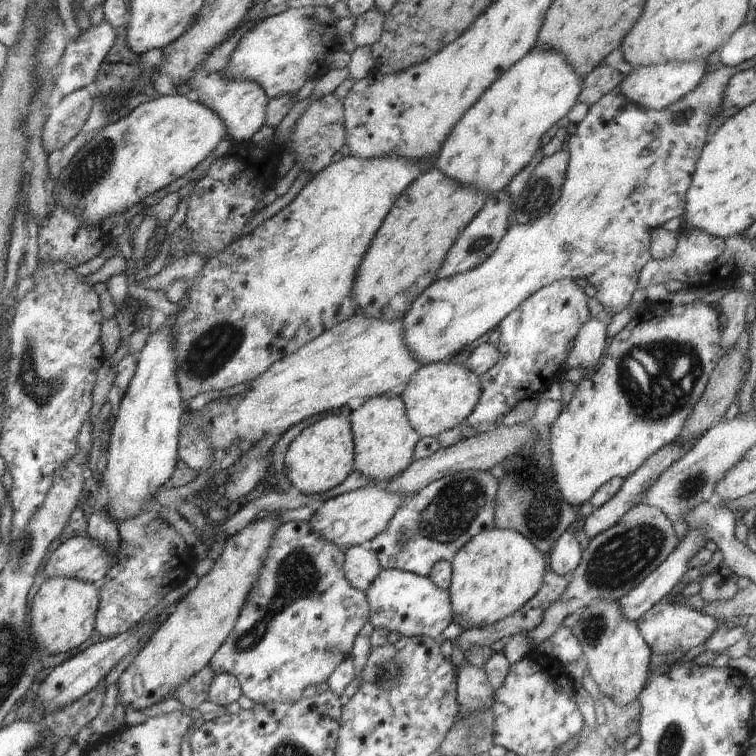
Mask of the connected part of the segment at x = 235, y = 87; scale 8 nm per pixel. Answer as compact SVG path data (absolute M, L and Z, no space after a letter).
M202 68L195 71L188 85L196 85L193 96L213 110L227 128L228 136L233 142L246 142L265 125L265 112L269 103L265 90L254 81L247 79L228 79L219 72L205 72Z

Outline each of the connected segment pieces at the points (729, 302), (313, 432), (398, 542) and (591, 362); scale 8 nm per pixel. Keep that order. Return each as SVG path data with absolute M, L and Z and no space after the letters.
M732 287L731 292L717 303L716 307L727 316L727 324L721 330L720 344L723 352L731 350L742 330L747 328L745 312L748 305L752 304L751 296L752 294L746 293L743 289Z
M328 415L312 426L305 428L300 435L289 444L284 457L284 466L291 486L305 495L322 495L342 484L354 464L354 441L350 423L346 418Z
M470 470L457 472L428 486L421 488L414 496L406 497L394 516L388 522L387 529L376 538L361 545L372 551L379 560L382 569L400 569L421 577L428 577L432 567L440 561L452 562L454 555L476 535L489 531L495 526L495 498L499 489L499 479L489 471Z
M591 316L580 327L574 346L567 354L564 366L567 371L572 370L572 368L592 370L598 360L602 358L602 354L604 354L607 325L608 322Z

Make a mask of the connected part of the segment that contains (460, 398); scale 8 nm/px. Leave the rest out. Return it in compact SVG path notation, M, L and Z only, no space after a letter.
M432 363L420 366L415 375L406 383L400 398L405 406L410 426L421 437L436 437L444 430L456 428L478 404L482 389L480 379L463 364Z

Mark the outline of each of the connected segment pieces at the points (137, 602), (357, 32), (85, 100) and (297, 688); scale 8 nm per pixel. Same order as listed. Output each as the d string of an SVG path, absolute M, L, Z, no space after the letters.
M156 510L144 511L119 524L119 557L99 583L99 607L95 618L95 630L106 639L140 623L170 591L194 573L194 566L199 562L182 535Z
M372 7L361 15L356 15L351 31L352 40L357 47L369 47L380 40L384 28L385 14Z
M84 87L67 94L50 111L42 129L42 137L50 150L64 148L79 134L93 104L93 89Z
M290 521L280 525L273 534L266 558L263 560L263 565L257 574L257 580L251 586L250 592L241 606L240 615L236 619L232 632L210 659L209 667L215 674L228 673L234 675L240 683L242 695L247 696L255 703L265 703L268 701L293 703L302 698L302 691L308 688L308 686L317 686L321 682L326 682L328 677L334 672L334 669L350 656L356 636L358 636L358 633L370 618L370 607L366 593L355 589L345 577L343 571L344 557L345 551L343 548L320 538L319 535L311 530L311 526L307 522Z

